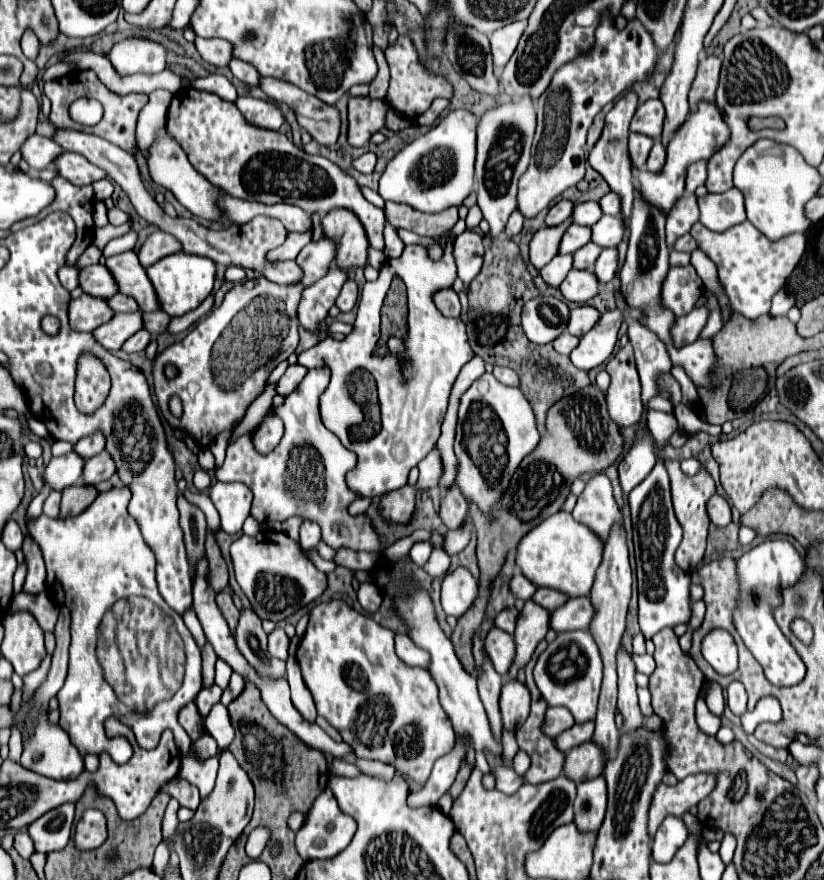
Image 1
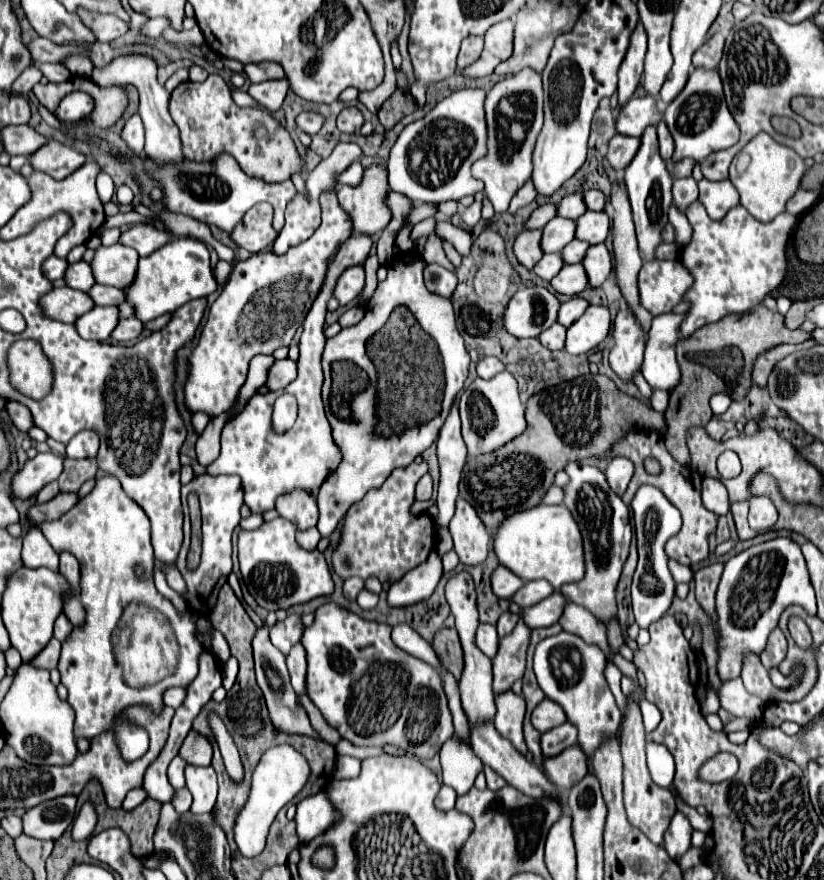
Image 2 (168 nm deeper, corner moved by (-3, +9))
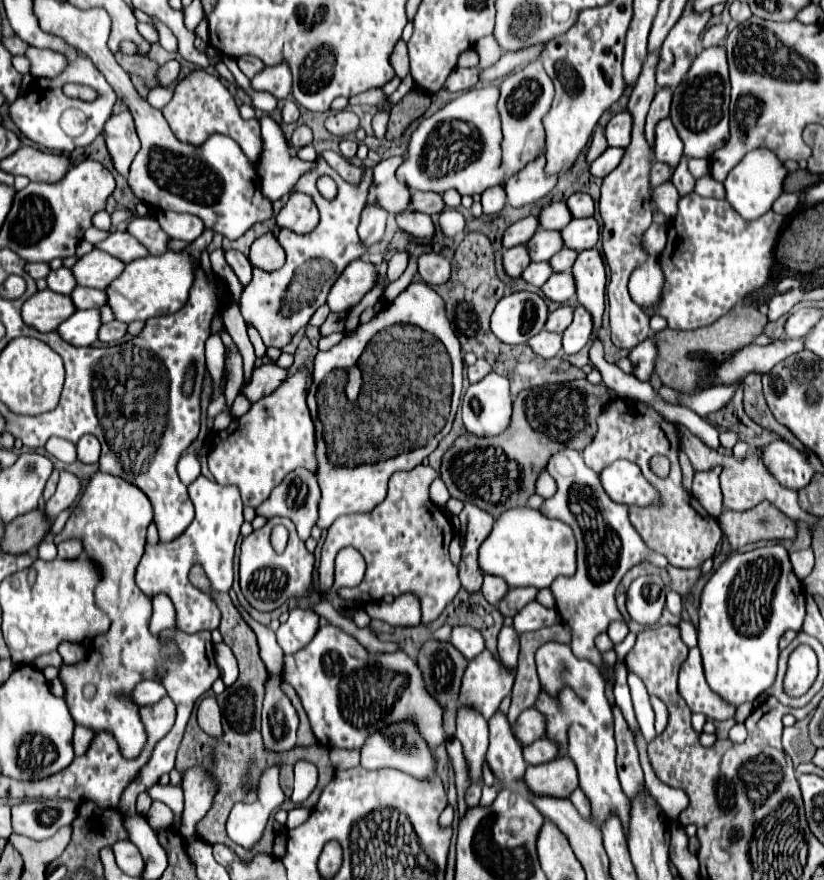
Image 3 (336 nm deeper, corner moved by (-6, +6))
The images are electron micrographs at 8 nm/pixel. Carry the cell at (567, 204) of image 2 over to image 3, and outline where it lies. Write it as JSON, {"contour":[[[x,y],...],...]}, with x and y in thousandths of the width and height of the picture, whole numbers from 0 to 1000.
{"contour":[[[677,228],[677,231],[665,233],[665,235],[653,244],[653,249],[655,249],[655,258],[682,263],[682,260],[694,251],[694,242],[692,242],[687,228]]]}

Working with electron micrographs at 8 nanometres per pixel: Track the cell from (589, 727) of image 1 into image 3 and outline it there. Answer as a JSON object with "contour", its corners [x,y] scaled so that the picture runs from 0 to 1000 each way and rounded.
{"contour":[[[665,838],[648,842],[646,847],[636,849],[636,858],[638,858],[638,867],[641,869],[658,869],[665,867],[670,863],[675,863],[680,856],[680,847]]]}

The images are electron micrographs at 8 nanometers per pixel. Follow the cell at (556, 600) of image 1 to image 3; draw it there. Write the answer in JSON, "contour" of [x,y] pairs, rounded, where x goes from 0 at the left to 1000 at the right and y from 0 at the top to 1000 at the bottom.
{"contour":[[[633,667],[633,669],[619,669],[617,676],[604,685],[604,692],[612,701],[624,701],[633,690],[650,683],[653,669],[650,667]]]}

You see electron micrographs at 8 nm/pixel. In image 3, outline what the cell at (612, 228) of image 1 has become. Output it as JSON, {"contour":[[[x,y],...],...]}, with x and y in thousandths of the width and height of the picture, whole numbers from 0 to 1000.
{"contour":[[[721,247],[694,249],[682,260],[682,272],[684,272],[684,278],[697,283],[697,285],[718,283],[728,272],[728,256],[723,253]]]}

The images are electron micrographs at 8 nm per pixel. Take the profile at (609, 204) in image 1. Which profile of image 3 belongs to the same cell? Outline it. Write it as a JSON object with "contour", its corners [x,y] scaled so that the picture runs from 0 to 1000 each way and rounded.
{"contour":[[[697,219],[687,231],[697,247],[718,247],[721,244],[721,226],[711,219]]]}

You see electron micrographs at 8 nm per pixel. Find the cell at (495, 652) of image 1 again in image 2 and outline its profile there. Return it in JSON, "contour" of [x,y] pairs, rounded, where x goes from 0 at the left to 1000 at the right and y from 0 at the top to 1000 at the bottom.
{"contour":[[[581,709],[579,718],[576,718],[576,732],[581,734],[584,741],[589,741],[589,745],[598,748],[603,741],[603,732],[606,732],[603,714],[596,709]]]}

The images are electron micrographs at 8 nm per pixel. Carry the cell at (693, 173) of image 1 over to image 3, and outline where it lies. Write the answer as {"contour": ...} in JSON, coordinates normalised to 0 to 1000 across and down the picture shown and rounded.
{"contour":[[[794,183],[794,185],[791,185],[791,192],[789,192],[789,210],[791,210],[791,213],[799,213],[799,210],[813,206],[816,197],[818,197],[818,190],[813,190],[811,185]]]}

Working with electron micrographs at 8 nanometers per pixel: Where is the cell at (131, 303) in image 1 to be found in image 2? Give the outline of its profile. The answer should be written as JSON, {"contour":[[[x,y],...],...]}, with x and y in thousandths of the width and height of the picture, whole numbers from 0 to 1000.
{"contour":[[[113,323],[106,334],[110,336],[110,341],[118,348],[144,348],[147,343],[152,343],[152,334],[144,327],[137,327],[137,325]]]}

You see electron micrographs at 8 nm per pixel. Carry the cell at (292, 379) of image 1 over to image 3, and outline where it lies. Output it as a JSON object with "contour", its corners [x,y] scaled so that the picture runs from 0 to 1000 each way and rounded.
{"contour":[[[328,413],[328,415],[316,415],[308,419],[306,424],[306,433],[294,442],[294,447],[308,458],[308,456],[316,456],[320,449],[328,449],[333,447],[342,433],[350,428],[350,419],[342,419],[337,417],[335,413]]]}

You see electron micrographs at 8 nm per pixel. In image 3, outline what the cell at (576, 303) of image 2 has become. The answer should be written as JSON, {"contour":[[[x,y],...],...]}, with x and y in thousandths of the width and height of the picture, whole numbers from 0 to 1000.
{"contour":[[[682,347],[682,349],[677,349],[675,353],[670,353],[665,358],[663,374],[665,376],[672,376],[672,378],[684,378],[684,374],[694,367],[694,363],[697,363],[697,349]]]}

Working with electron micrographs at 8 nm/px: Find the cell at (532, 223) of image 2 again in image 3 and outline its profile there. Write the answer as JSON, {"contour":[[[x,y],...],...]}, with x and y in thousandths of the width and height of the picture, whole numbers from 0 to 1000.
{"contour":[[[648,244],[636,247],[633,251],[619,256],[619,258],[614,260],[614,265],[612,265],[612,272],[609,272],[612,283],[619,283],[619,281],[624,281],[624,278],[638,276],[641,272],[648,269],[648,265],[650,265],[653,258],[655,258],[655,251],[653,251],[653,247],[648,247]]]}

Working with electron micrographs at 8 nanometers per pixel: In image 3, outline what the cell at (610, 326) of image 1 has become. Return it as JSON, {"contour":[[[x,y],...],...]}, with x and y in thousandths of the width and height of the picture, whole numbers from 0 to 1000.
{"contour":[[[699,349],[697,353],[697,365],[694,369],[682,378],[682,397],[687,403],[697,403],[701,399],[706,399],[721,376],[721,367],[718,367],[718,358],[709,351],[709,349]]]}

